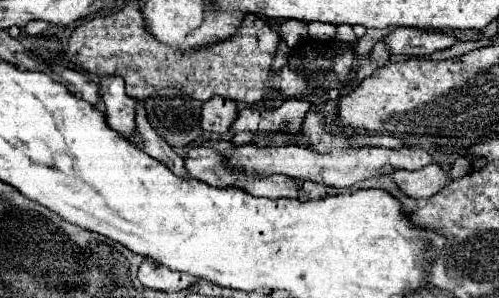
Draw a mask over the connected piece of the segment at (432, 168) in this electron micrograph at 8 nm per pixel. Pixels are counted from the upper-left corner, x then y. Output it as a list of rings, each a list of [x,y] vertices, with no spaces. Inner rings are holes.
[[[434,163],[422,167],[420,171],[396,171],[390,177],[398,189],[412,199],[428,199],[448,183],[446,171]]]

